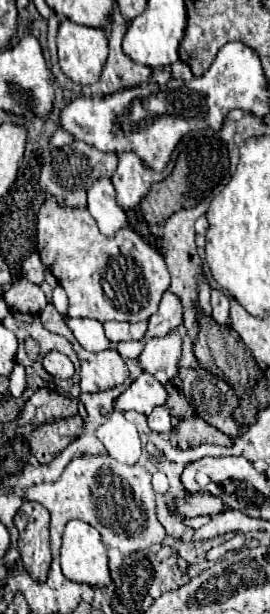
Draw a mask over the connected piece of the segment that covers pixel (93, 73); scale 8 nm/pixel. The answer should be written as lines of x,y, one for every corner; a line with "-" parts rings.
62,21
58,29
58,61
62,73
78,85
100,79
108,55
108,39
102,29

